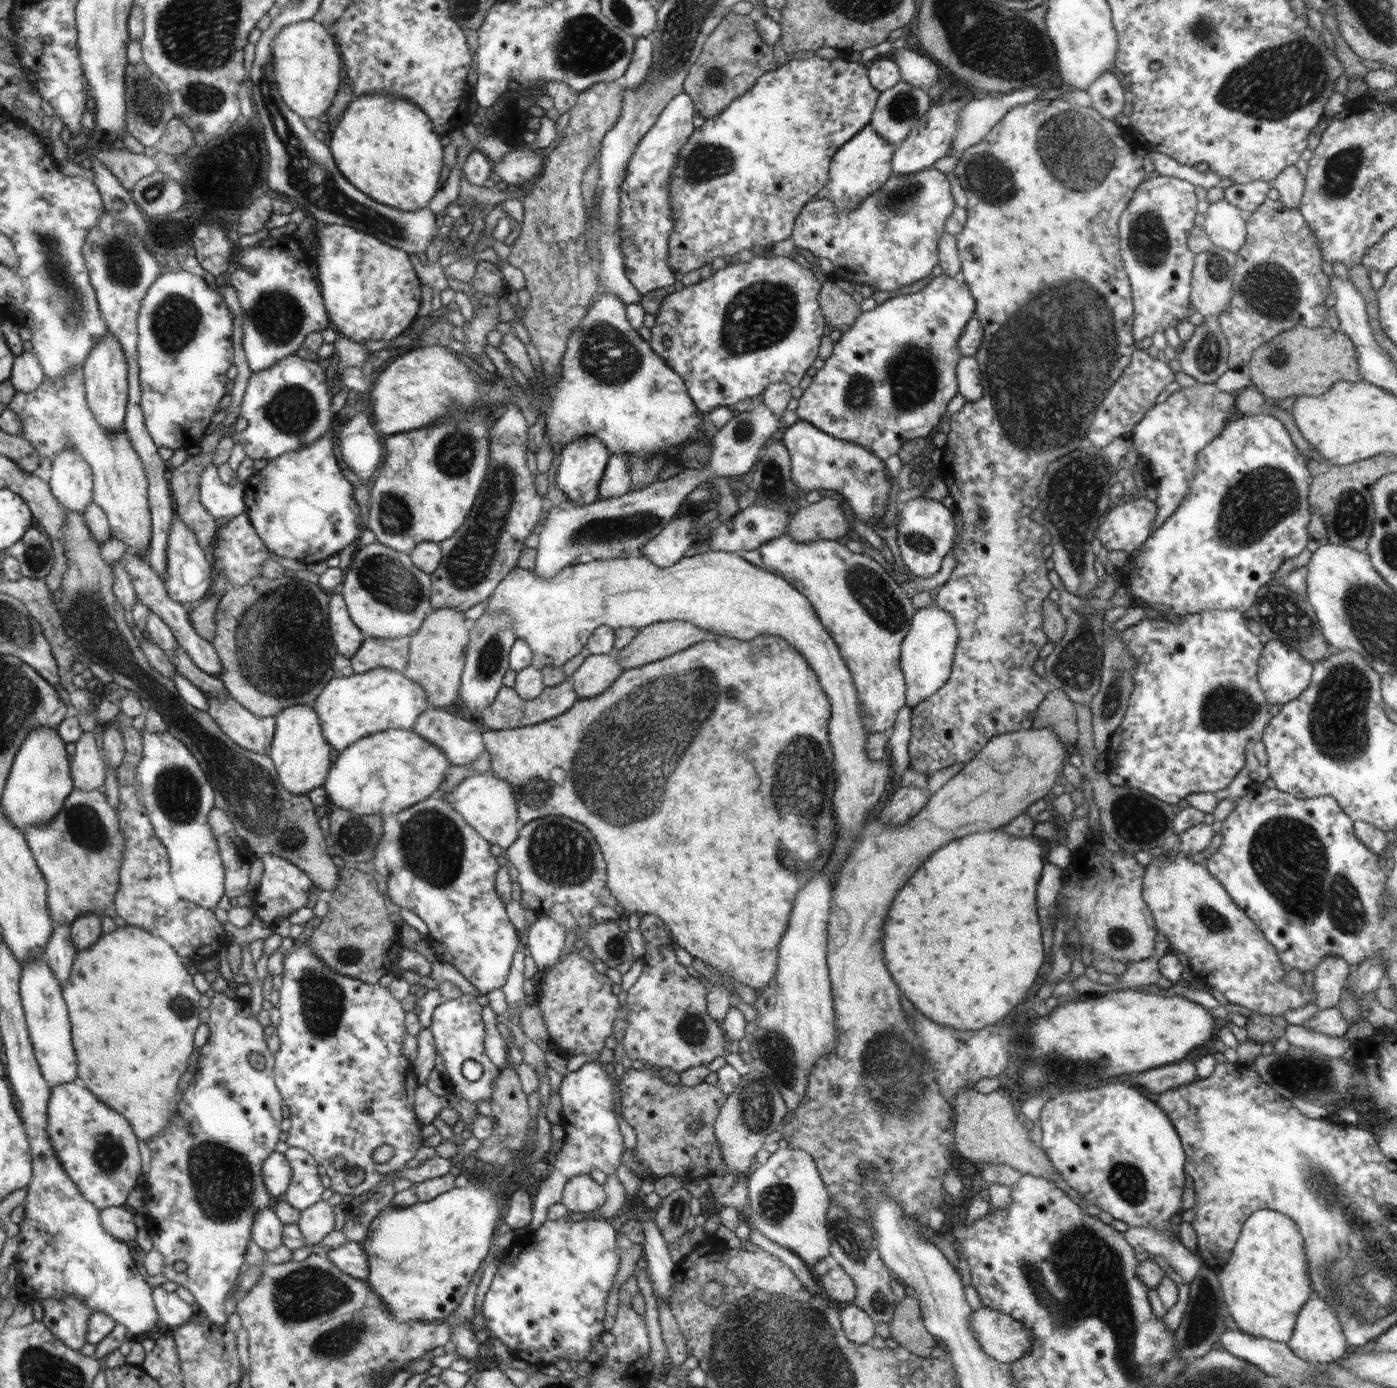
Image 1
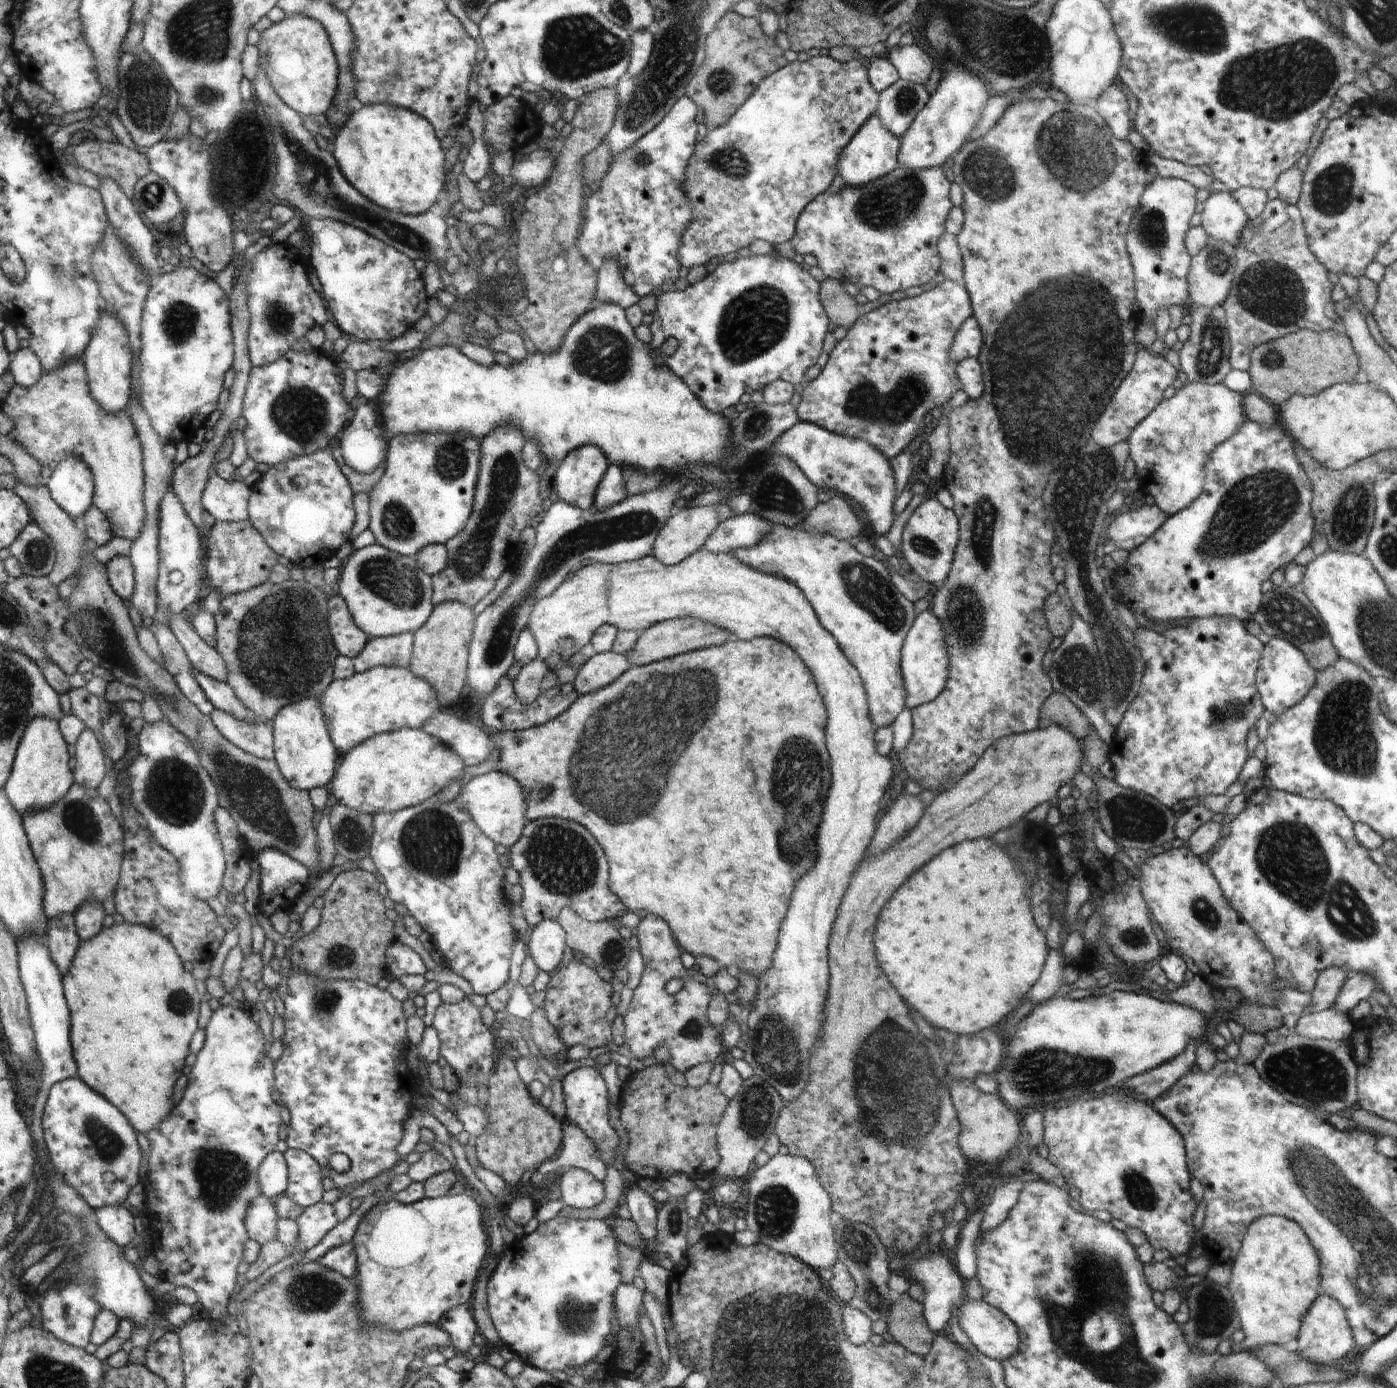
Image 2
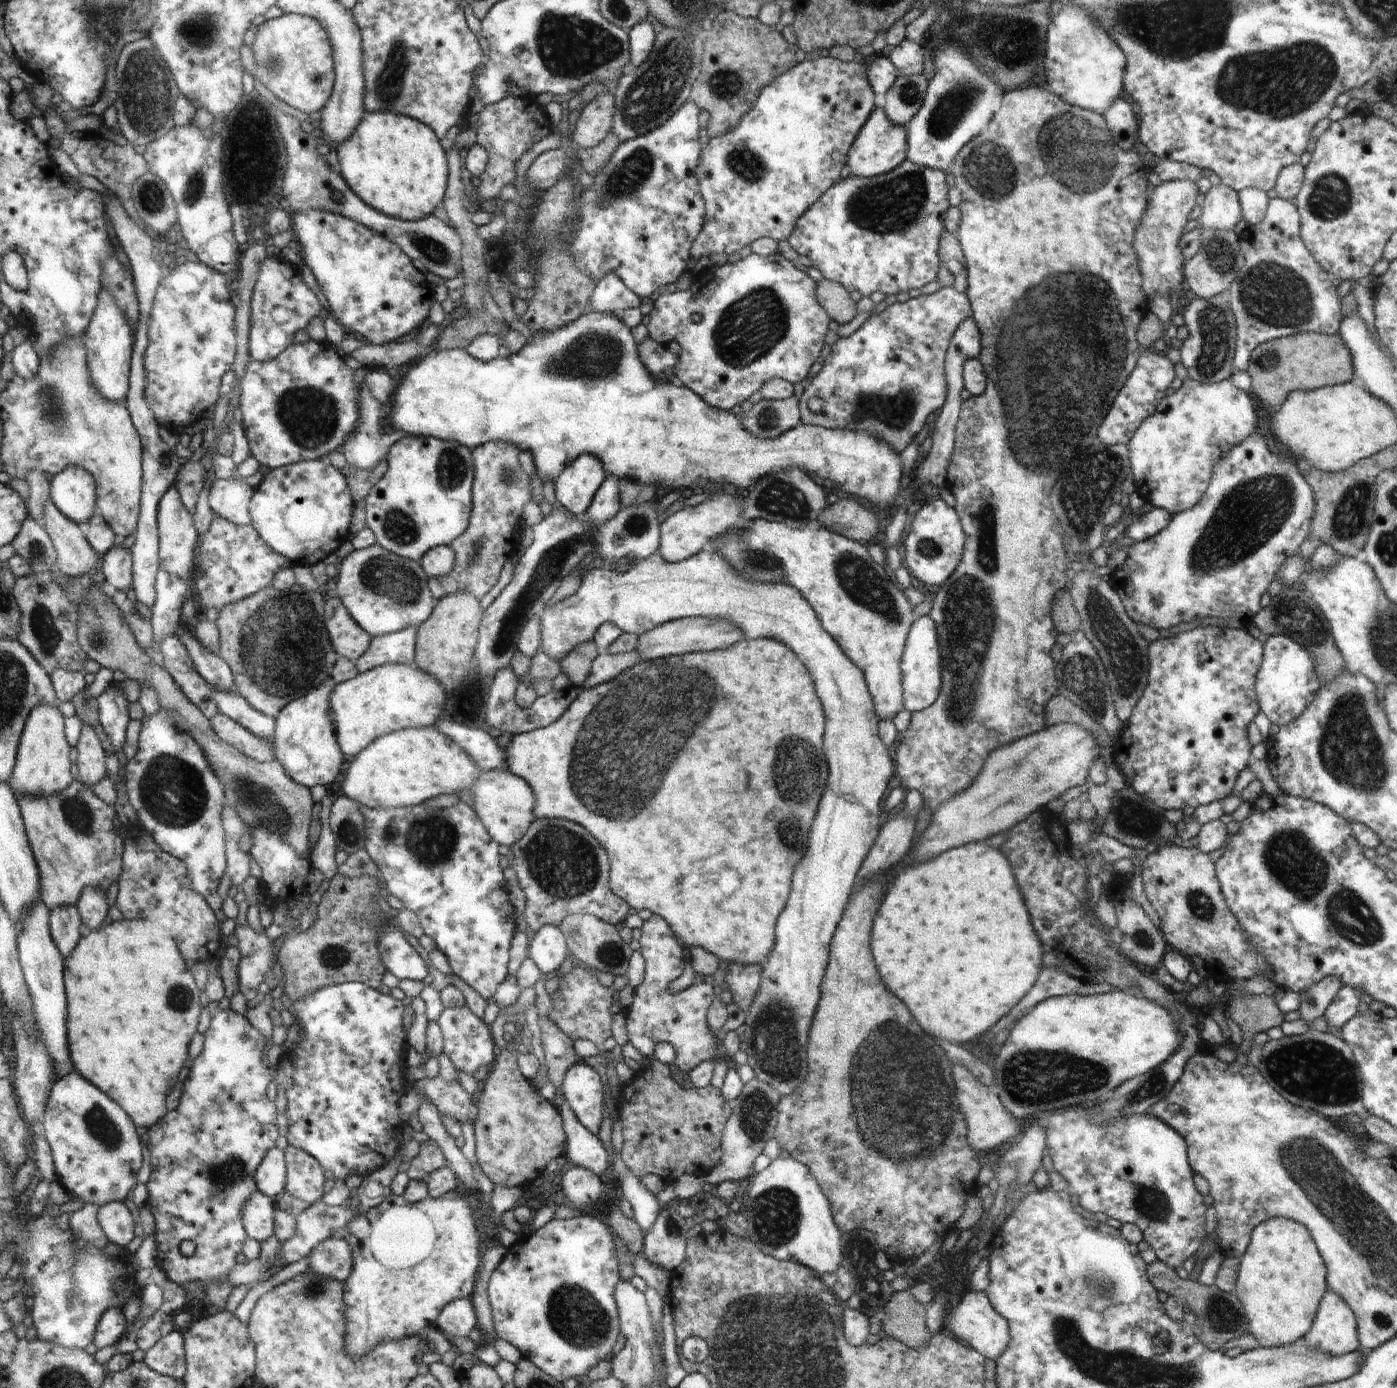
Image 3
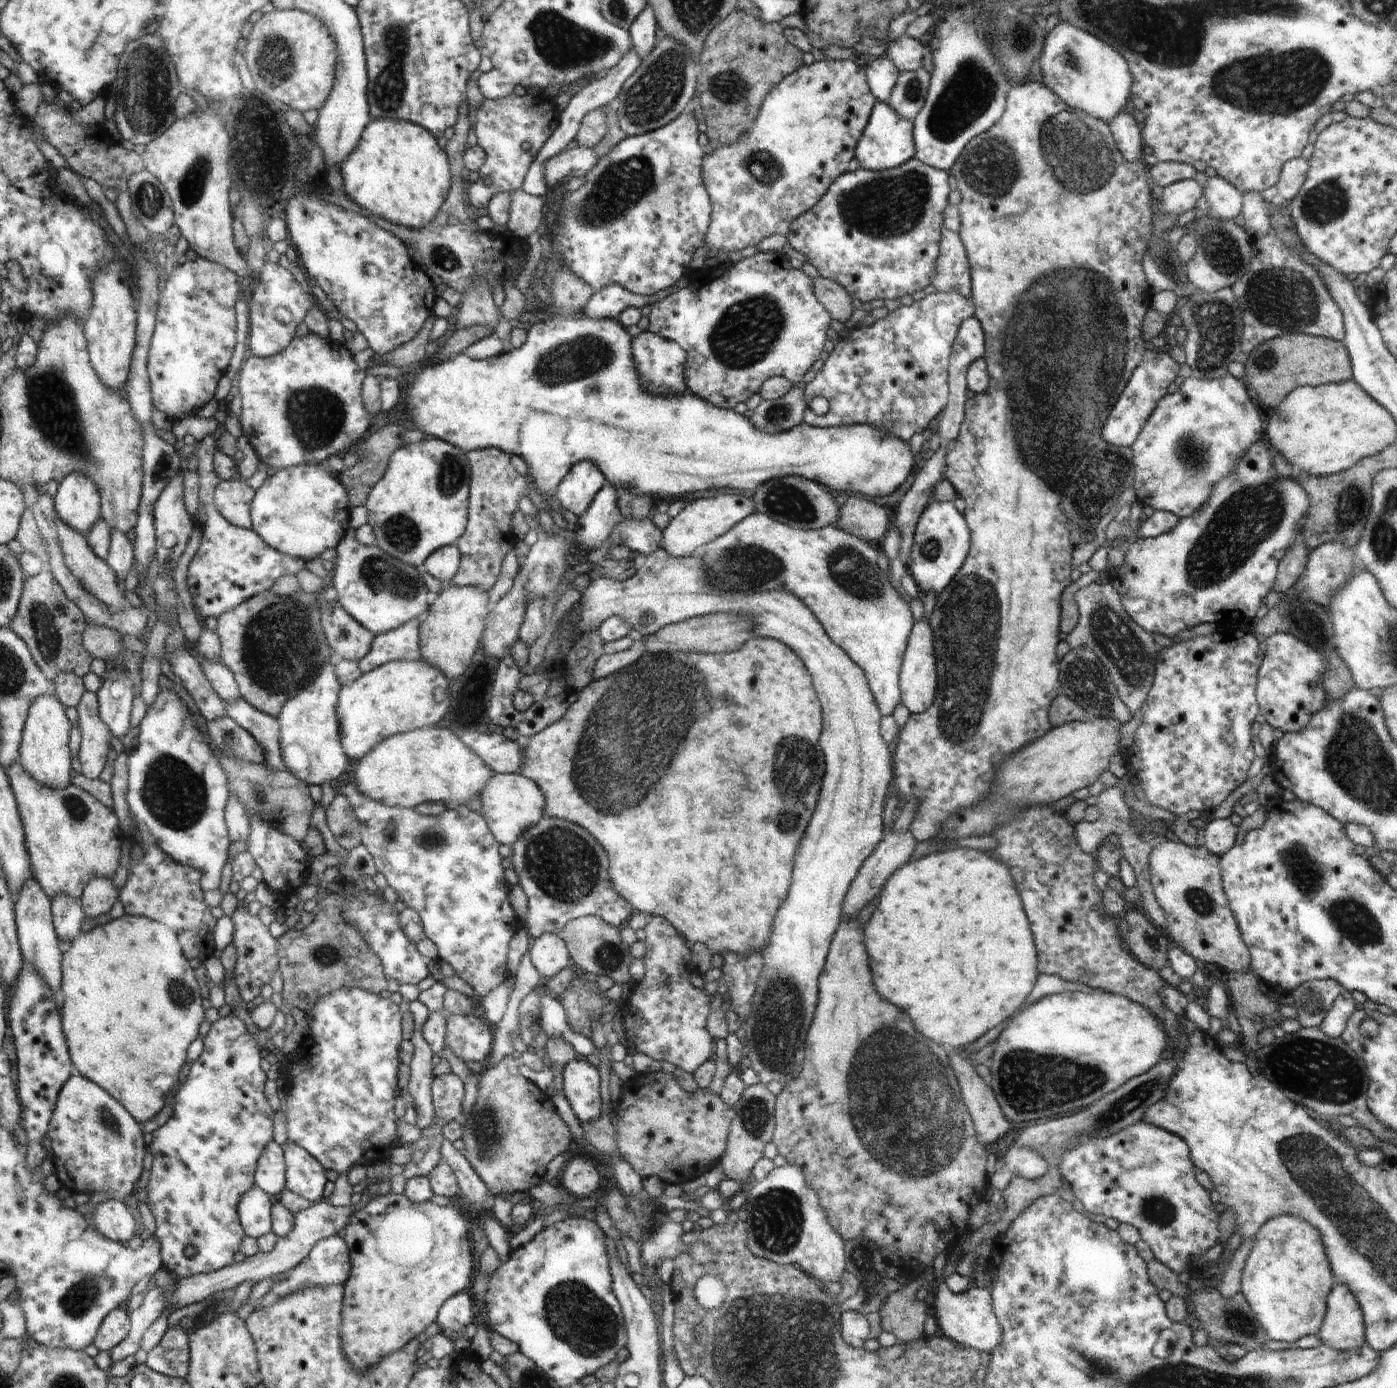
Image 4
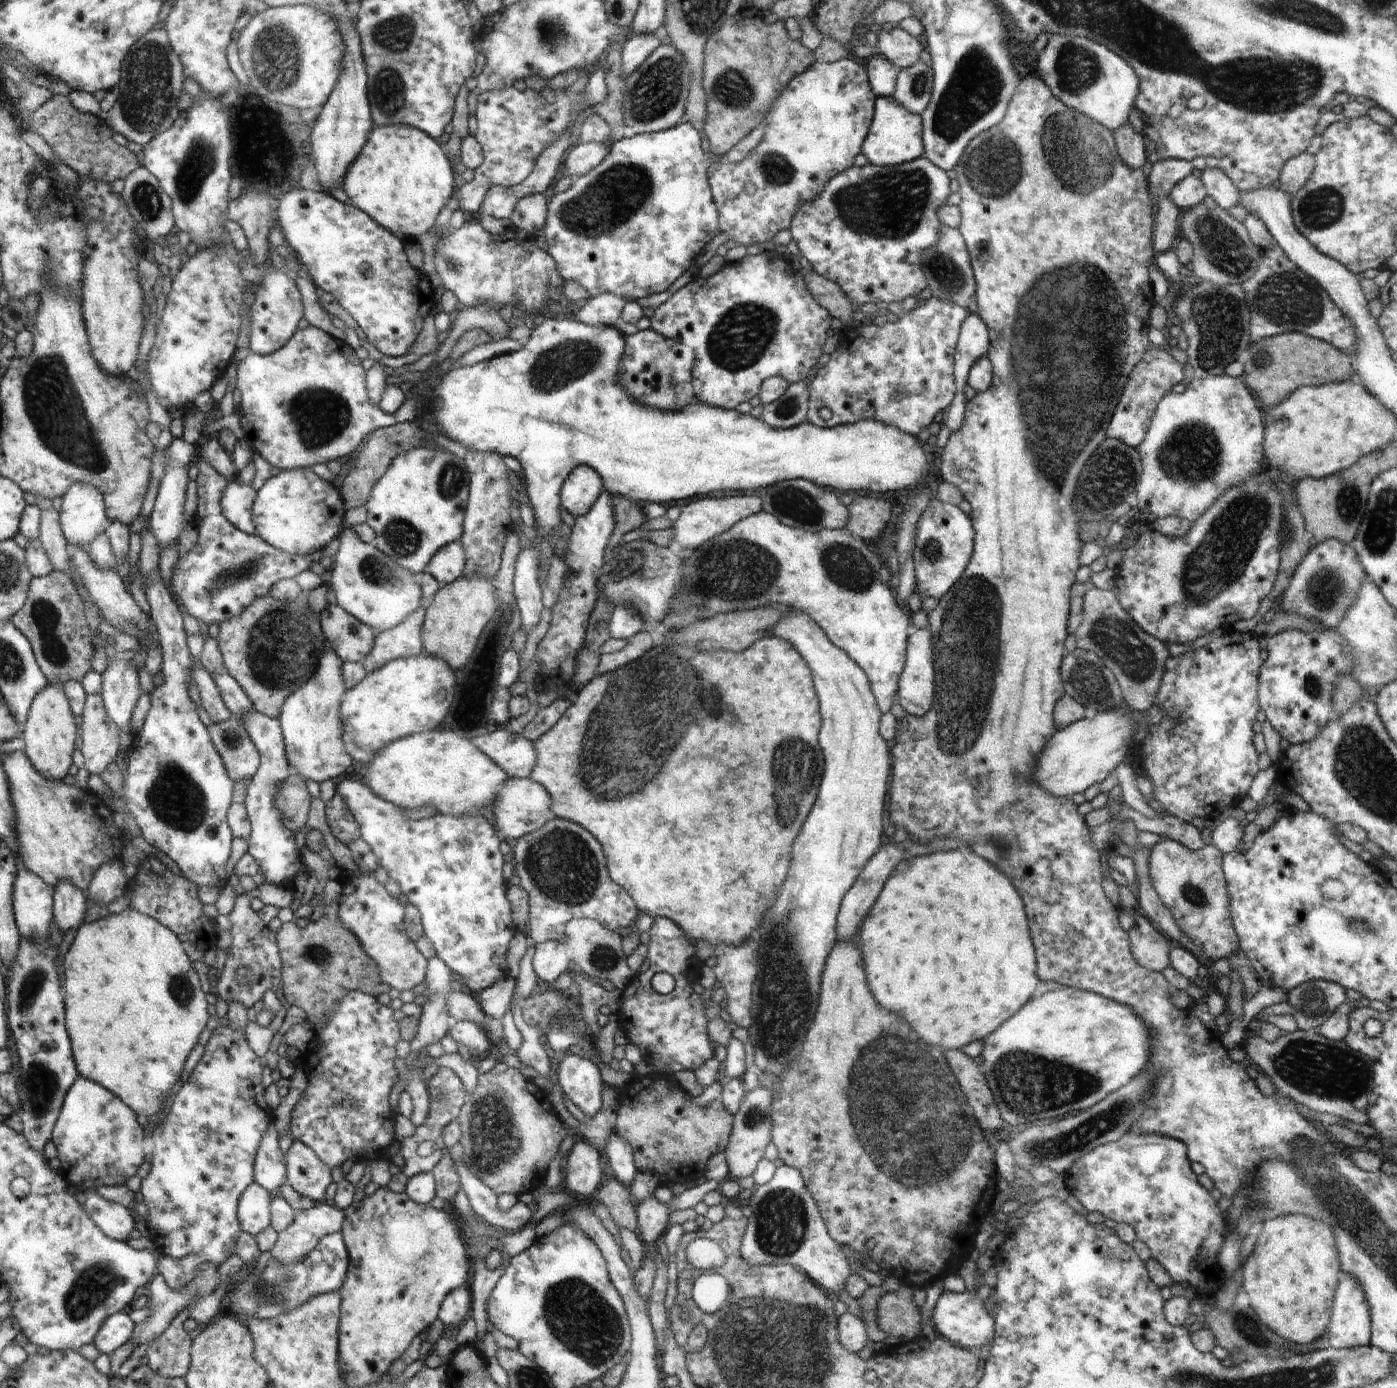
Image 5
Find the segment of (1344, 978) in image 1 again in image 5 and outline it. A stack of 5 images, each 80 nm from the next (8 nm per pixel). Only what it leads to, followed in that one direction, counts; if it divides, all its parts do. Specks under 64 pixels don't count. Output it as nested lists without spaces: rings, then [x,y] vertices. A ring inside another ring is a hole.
[[[1311,980],[1295,986],[1286,1002],[1292,1006],[1292,1016],[1297,1028],[1314,1031],[1337,1008],[1348,1000],[1346,990],[1339,984],[1325,980]]]

